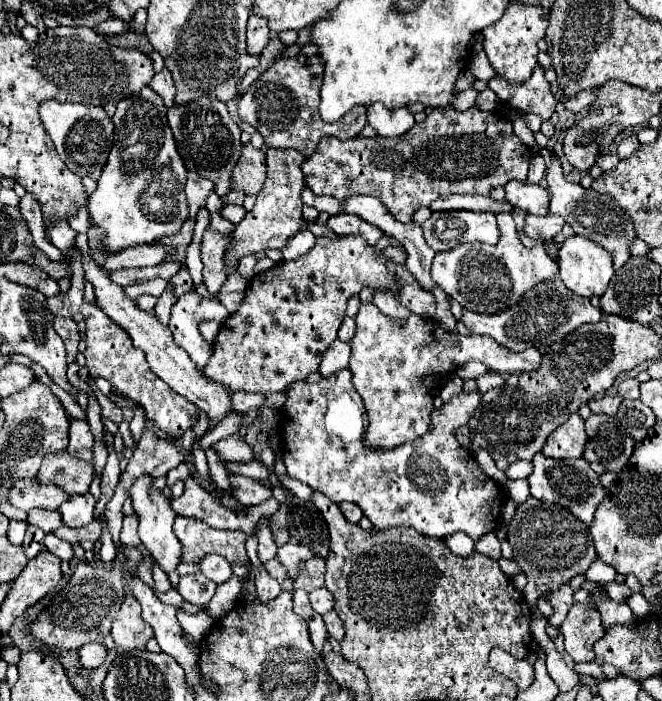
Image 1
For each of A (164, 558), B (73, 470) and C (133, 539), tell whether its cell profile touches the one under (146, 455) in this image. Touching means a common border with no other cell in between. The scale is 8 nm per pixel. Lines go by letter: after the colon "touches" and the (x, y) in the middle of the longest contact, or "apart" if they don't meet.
A: touches (136, 480)
B: apart
C: touches (121, 527)

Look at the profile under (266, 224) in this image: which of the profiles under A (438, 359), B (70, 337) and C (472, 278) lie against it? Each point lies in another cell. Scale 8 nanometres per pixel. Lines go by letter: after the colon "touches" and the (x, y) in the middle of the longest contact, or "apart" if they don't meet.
A: apart
B: apart
C: apart

